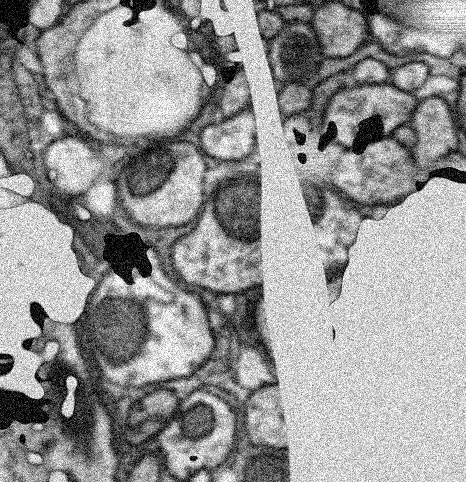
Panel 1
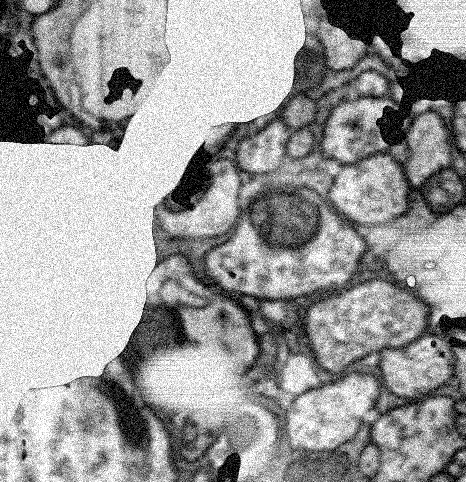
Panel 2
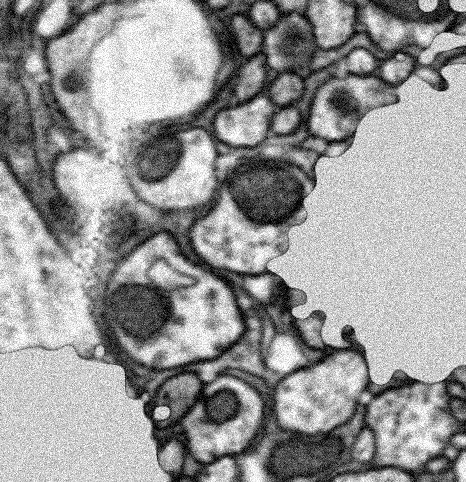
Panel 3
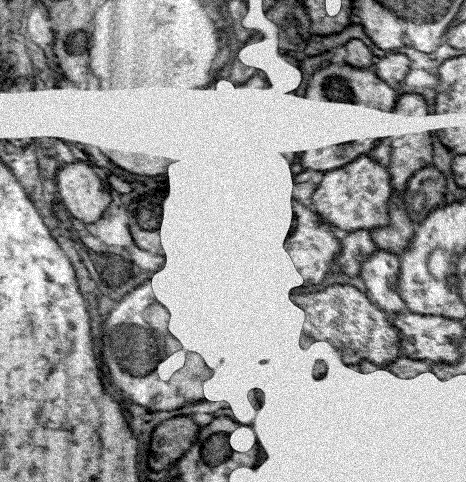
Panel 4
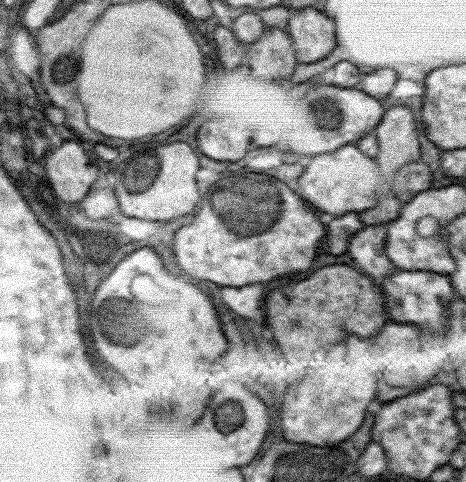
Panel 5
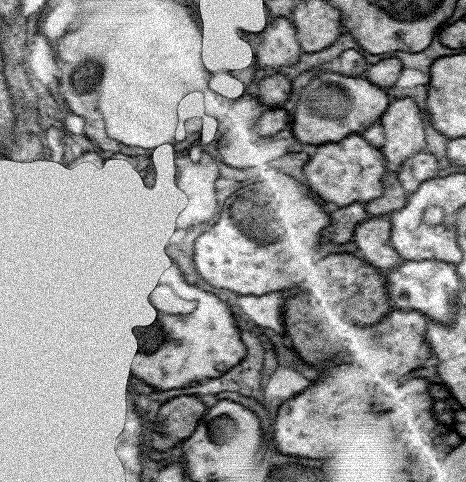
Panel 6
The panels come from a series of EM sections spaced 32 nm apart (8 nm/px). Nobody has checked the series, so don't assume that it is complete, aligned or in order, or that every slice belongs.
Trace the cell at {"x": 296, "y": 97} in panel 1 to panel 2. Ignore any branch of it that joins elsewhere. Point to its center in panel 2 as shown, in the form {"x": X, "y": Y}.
{"x": 301, "y": 111}

